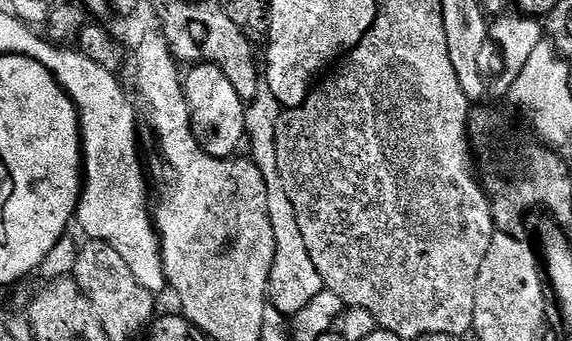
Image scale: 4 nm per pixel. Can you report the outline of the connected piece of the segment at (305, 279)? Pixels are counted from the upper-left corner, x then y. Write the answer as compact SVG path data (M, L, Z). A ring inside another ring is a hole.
M267 90L258 91L257 97L248 101L245 110L245 135L248 143L253 143L251 160L257 164L262 172L269 196L269 216L274 228L277 251L274 254L273 269L270 272L268 303L273 304L286 318L296 316L315 294L325 288L319 270L315 270L315 262L311 262L311 254L307 254L307 242L299 234L299 222L295 218L295 210L291 206L291 198L287 198L287 190L283 190L283 182L279 174L279 158L275 150L275 134L277 133L277 119L283 109L276 98Z

